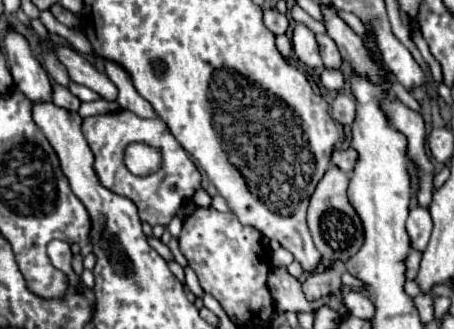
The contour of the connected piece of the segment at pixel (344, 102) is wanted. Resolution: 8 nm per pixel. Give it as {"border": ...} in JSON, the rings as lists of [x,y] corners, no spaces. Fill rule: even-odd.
{"border":[[[338,94],[332,102],[332,118],[340,124],[352,124],[354,122],[354,114],[356,114],[356,102],[354,98],[346,96],[346,94]]]}

